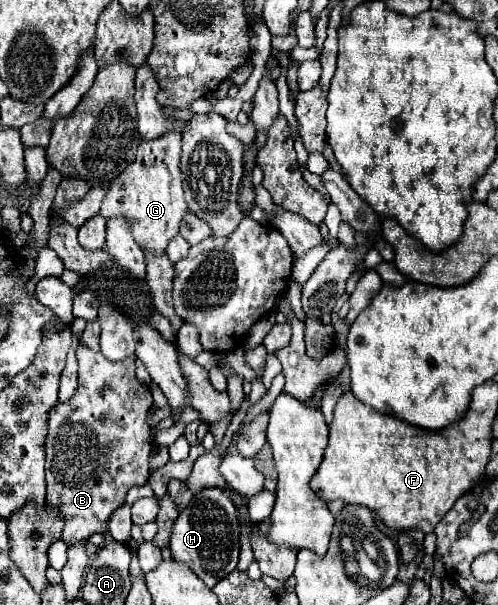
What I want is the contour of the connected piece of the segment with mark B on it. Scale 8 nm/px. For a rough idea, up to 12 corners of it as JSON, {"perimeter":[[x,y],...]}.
{"perimeter":[[80,337],[50,411],[48,503],[70,545],[150,475],[150,389]]}

